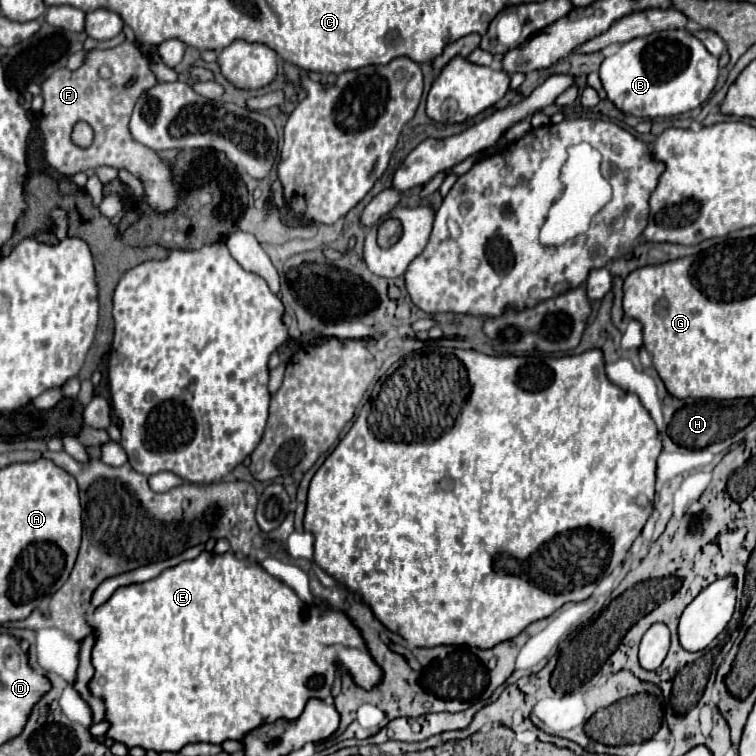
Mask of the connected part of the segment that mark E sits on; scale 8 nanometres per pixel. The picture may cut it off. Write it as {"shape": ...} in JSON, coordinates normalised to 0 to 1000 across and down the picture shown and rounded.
{"shape":[[[269,729],[261,739],[242,742],[229,753],[218,753],[210,763],[200,769],[160,776],[149,784],[149,790],[142,798],[128,803],[118,813],[115,821],[126,832],[126,840],[128,840],[128,848],[123,856],[126,896],[120,898],[118,909],[123,919],[139,925],[139,933],[142,933],[139,951],[147,956],[142,975],[160,980],[168,988],[181,985],[200,993],[237,993],[245,985],[261,983],[261,980],[271,980],[271,983],[295,983],[300,978],[319,980],[329,967],[340,964],[345,956],[361,956],[366,951],[390,954],[409,925],[433,925],[438,919],[438,911],[446,896],[446,882],[459,888],[467,896],[470,906],[480,911],[493,911],[496,906],[501,906],[501,901],[507,901],[507,885],[501,885],[491,864],[485,864],[485,851],[480,848],[480,837],[475,837],[475,832],[470,832],[470,827],[459,821],[459,813],[454,808],[438,806],[433,800],[403,800],[385,776],[358,763],[340,742],[313,739],[306,729],[295,734]]]}

